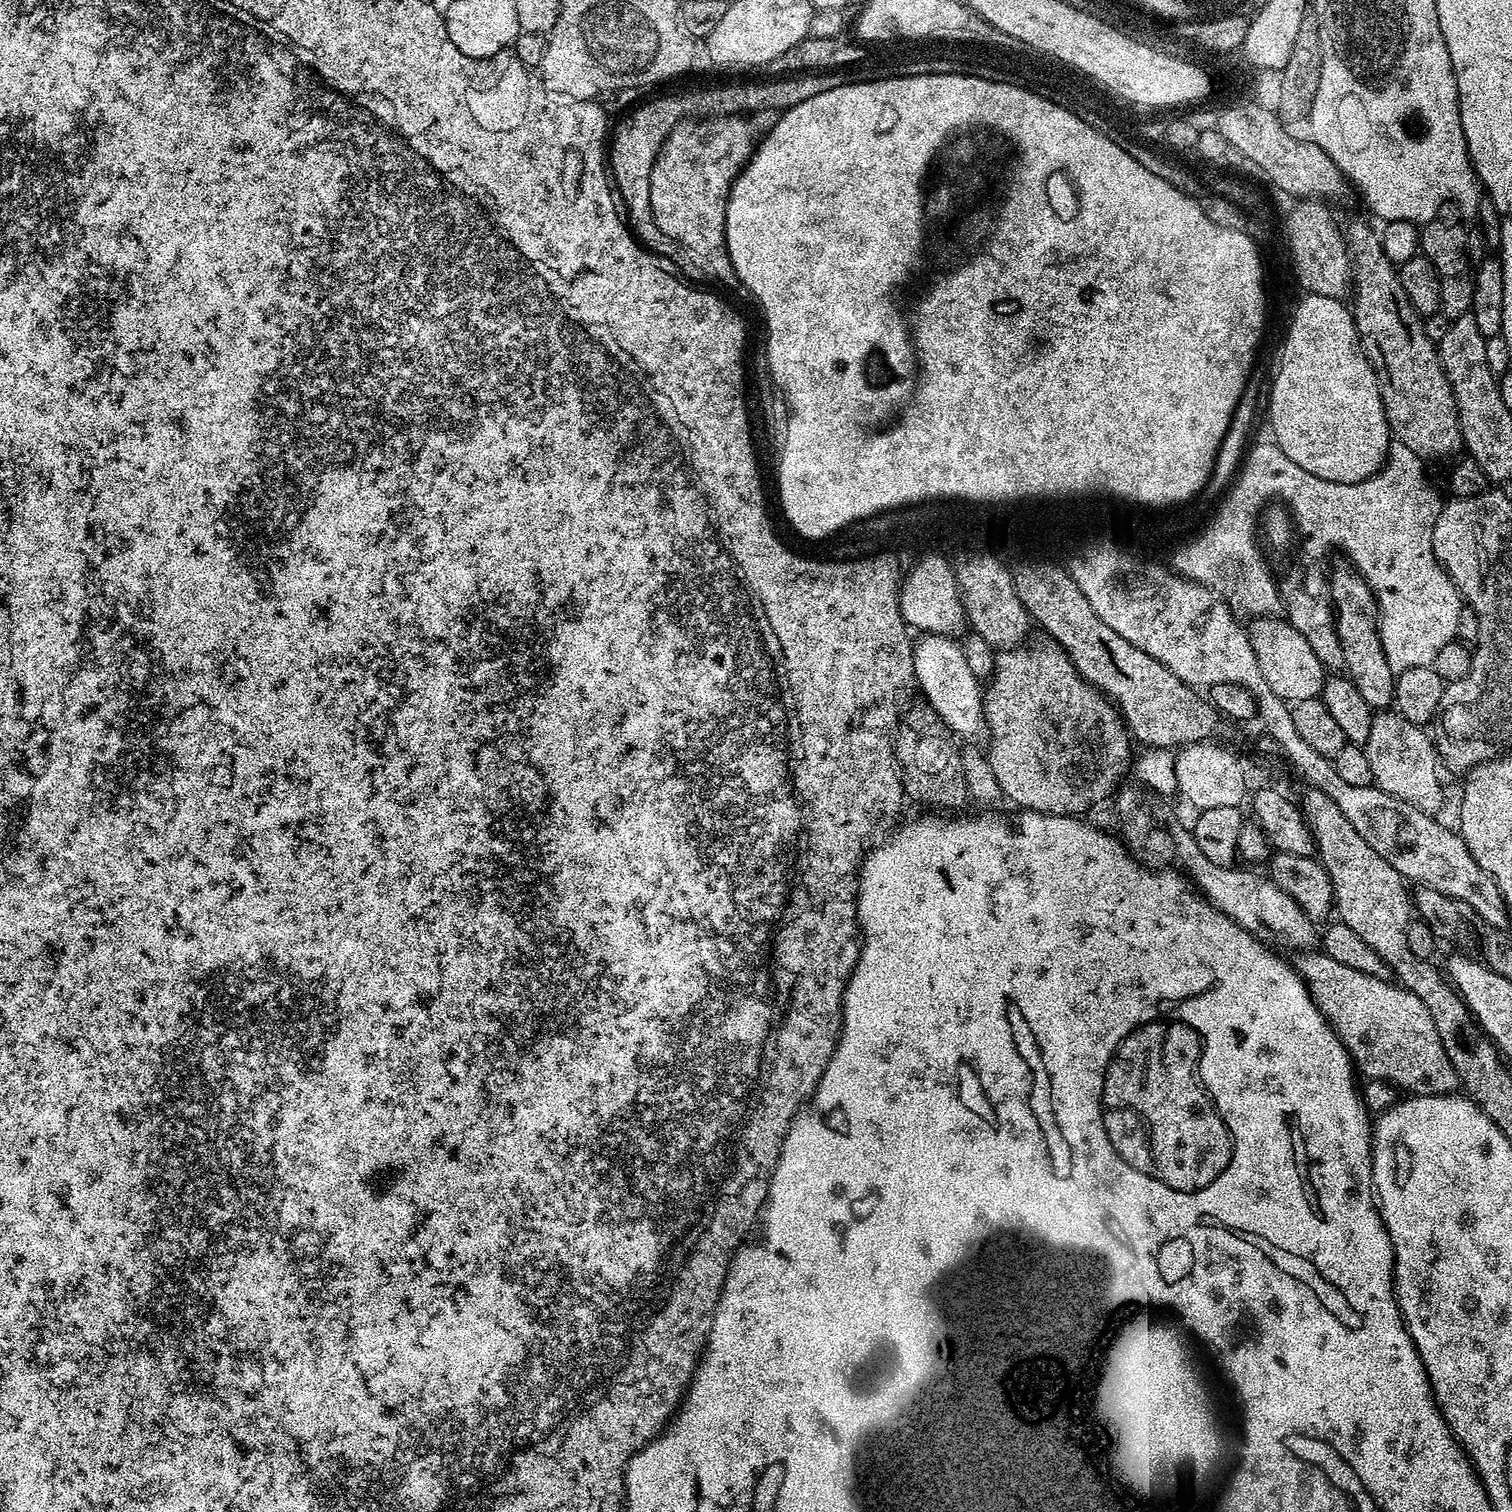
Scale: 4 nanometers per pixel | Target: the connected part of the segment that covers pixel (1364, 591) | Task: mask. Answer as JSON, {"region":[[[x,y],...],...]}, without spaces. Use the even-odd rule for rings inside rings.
{"region":[[[1343,562],[1330,572],[1328,581],[1332,595],[1332,611],[1335,613],[1337,636],[1345,659],[1344,672],[1354,682],[1358,694],[1374,710],[1384,710],[1395,701],[1397,673],[1392,671],[1382,650],[1380,641],[1380,608],[1372,587],[1366,583],[1361,572],[1357,572],[1351,563]]]}

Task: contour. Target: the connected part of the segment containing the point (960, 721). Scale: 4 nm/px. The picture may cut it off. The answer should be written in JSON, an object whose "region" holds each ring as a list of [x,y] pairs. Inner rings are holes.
{"region":[[[925,633],[914,643],[912,665],[915,670],[915,683],[921,688],[927,705],[941,716],[953,735],[965,741],[983,737],[986,732],[981,683],[972,674],[966,661],[963,645],[953,637]]]}

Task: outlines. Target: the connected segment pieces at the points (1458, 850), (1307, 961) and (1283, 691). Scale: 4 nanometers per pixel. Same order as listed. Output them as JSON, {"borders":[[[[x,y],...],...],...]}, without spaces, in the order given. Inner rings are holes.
{"borders":[[[[1356,786],[1354,808],[1344,808],[1342,814],[1346,814],[1346,822],[1350,822],[1350,826],[1354,826],[1354,830],[1358,830],[1373,850],[1382,854],[1382,858],[1386,858],[1386,862],[1390,862],[1390,866],[1398,870],[1404,879],[1411,881],[1416,876],[1416,884],[1426,880],[1426,887],[1434,890],[1440,888],[1440,893],[1447,897],[1466,902],[1481,923],[1492,928],[1509,927],[1510,914],[1498,884],[1474,861],[1455,829],[1450,830],[1436,821],[1431,813],[1420,811],[1375,786]]],[[[1320,950],[1305,951],[1295,958],[1294,967],[1307,984],[1312,1001],[1352,1055],[1361,1077],[1385,1080],[1413,1096],[1447,1096],[1461,1087],[1422,998],[1391,979],[1374,978],[1362,970],[1342,966]]],[[[1269,614],[1251,621],[1252,628],[1247,629],[1248,640],[1254,650],[1254,657],[1267,685],[1277,694],[1278,698],[1287,702],[1298,700],[1315,700],[1324,689],[1326,679],[1325,668],[1314,656],[1309,642],[1284,618]]]]}

